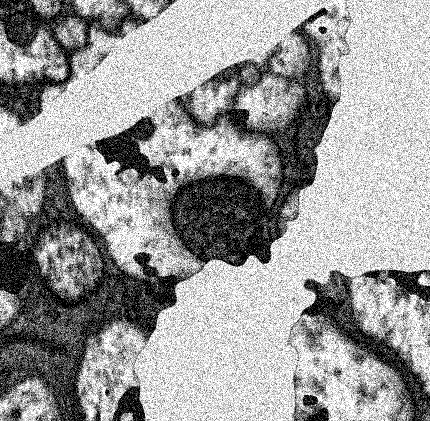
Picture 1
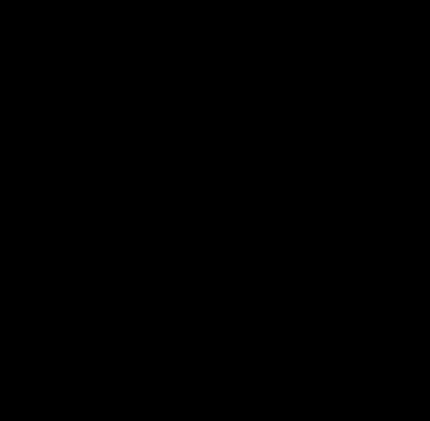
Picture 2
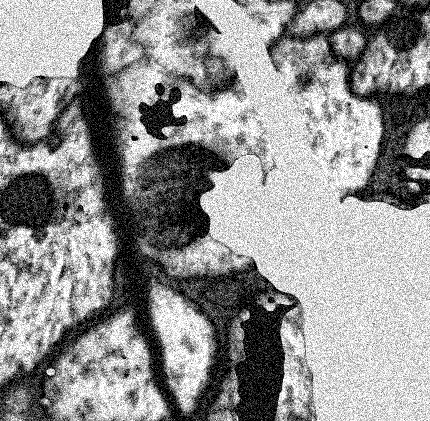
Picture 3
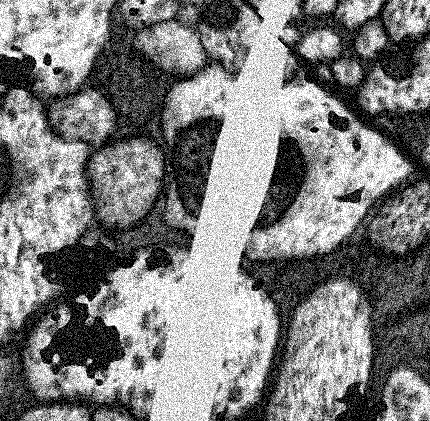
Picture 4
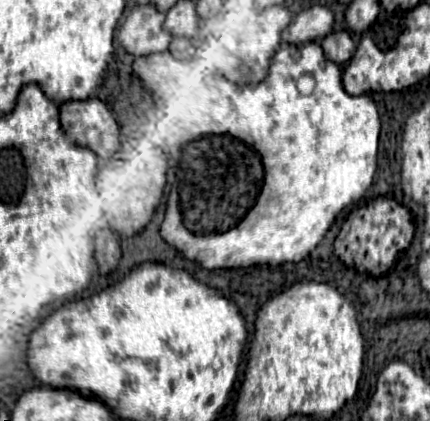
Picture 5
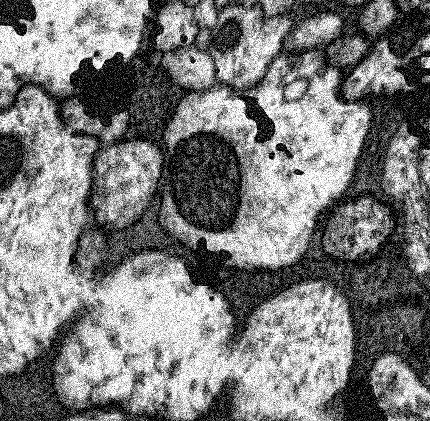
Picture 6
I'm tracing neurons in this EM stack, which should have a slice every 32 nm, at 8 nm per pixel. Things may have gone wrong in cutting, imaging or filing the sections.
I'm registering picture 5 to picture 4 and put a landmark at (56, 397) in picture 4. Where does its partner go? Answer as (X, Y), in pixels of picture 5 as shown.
(64, 386)

